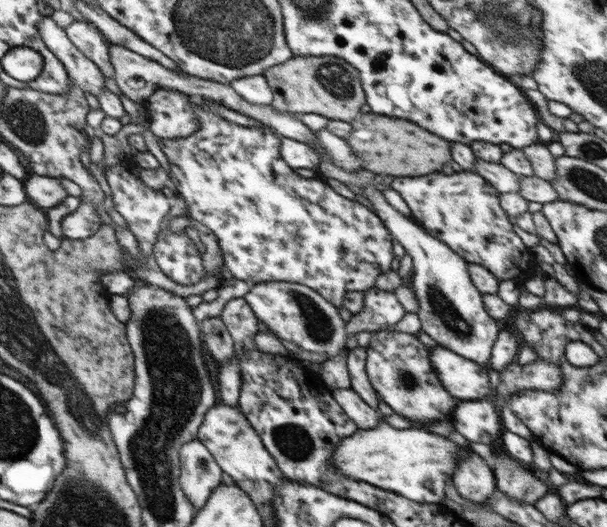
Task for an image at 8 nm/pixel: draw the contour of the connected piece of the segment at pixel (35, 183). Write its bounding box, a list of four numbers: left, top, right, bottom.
[23,174,68,212]

